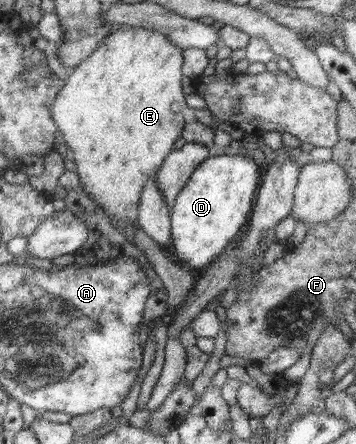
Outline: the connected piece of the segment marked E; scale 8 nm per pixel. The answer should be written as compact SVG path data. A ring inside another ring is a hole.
M115 26L109 31L106 40L96 48L94 54L80 62L77 67L70 69L69 77L66 78L67 84L59 91L58 98L51 107L51 116L64 136L69 156L74 159L77 166L76 172L84 194L106 213L110 221L121 221L123 225L137 226L132 244L145 253L151 267L167 289L168 304L164 317L166 320L177 308L181 308L180 304L196 283L195 278L189 268L179 264L170 255L169 250L143 232L143 228L137 224L137 213L143 188L169 158L167 154L173 150L173 144L181 136L185 124L181 110L185 110L187 104L181 86L183 78L181 64L183 64L181 48L162 34L150 28Z

